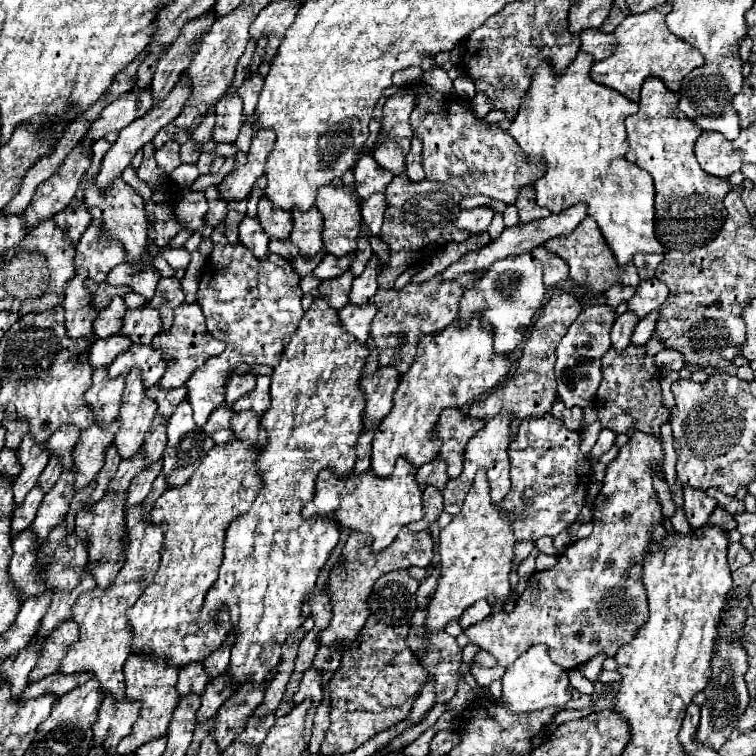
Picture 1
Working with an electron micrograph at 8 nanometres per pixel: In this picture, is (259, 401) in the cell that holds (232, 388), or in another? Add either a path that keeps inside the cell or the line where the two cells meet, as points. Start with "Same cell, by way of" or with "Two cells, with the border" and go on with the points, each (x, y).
Two cells, with the border (232, 406), (239, 397), (246, 395), (255, 388), (258, 375)

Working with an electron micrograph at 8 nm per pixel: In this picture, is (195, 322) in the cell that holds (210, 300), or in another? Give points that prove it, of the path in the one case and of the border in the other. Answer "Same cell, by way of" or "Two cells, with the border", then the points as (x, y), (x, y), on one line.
Two cells, with the border (190, 377), (210, 358), (220, 355), (226, 347), (224, 341), (215, 339), (207, 331), (205, 316), (201, 306), (196, 302)

